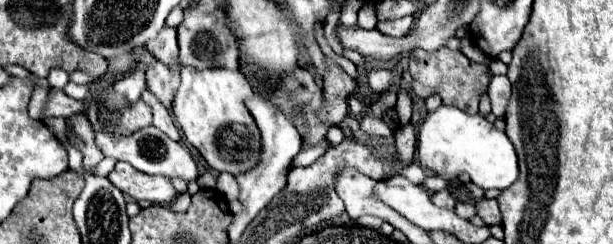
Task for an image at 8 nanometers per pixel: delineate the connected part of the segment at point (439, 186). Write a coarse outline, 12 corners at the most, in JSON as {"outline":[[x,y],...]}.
{"outline":[[429,174],[423,180],[429,192],[443,190],[447,186],[441,176]]}

